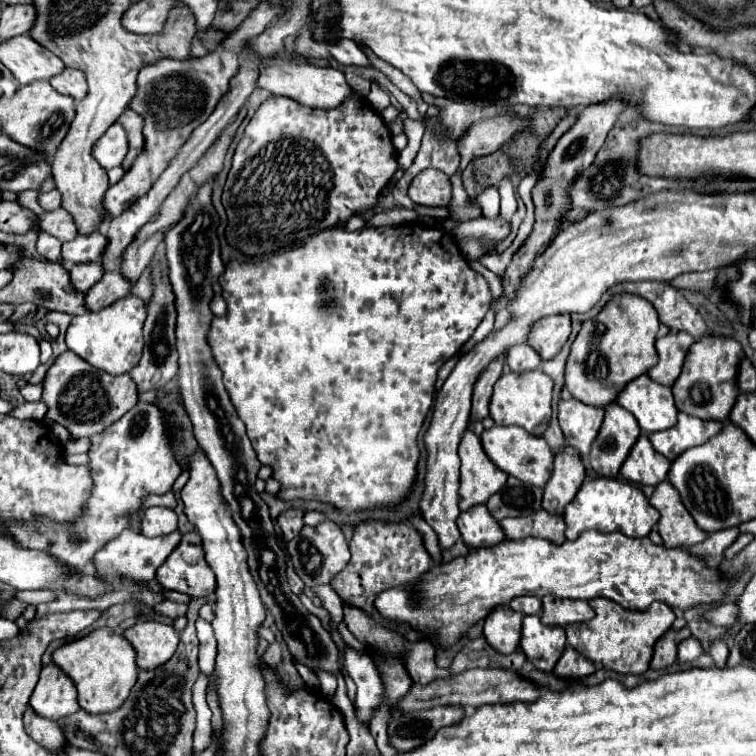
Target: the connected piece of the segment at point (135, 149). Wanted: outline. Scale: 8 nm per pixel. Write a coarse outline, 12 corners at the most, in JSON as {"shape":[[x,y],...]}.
{"shape":[[132,109],[118,119],[130,141],[128,155],[122,167],[134,163],[142,153],[144,117]]}

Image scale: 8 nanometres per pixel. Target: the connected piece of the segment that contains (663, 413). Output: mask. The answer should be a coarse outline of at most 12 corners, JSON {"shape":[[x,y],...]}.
{"shape":[[648,375],[616,397],[644,433],[676,423],[670,387]]}

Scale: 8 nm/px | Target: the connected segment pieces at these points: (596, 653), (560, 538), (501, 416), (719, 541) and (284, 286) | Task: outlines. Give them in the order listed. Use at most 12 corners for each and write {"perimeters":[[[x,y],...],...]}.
{"perimeters":[[[596,597],[594,617],[566,625],[568,643],[598,667],[640,675],[674,623]],[[546,509],[500,521],[506,539],[564,543],[562,515]],[[540,369],[502,375],[490,399],[496,425],[542,435],[552,379]],[[738,527],[708,535],[690,547],[706,557],[708,567],[718,567],[726,547],[740,535]],[[420,223],[230,261],[210,347],[280,499],[410,491],[490,289]]]}

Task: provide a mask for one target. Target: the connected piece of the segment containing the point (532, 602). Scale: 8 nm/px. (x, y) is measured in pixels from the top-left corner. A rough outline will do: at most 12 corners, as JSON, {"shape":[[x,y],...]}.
{"shape":[[514,597],[510,607],[524,615],[540,615],[538,597]]}

